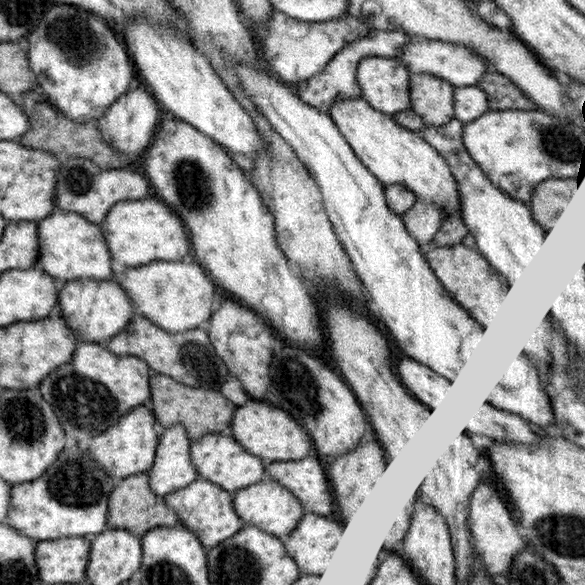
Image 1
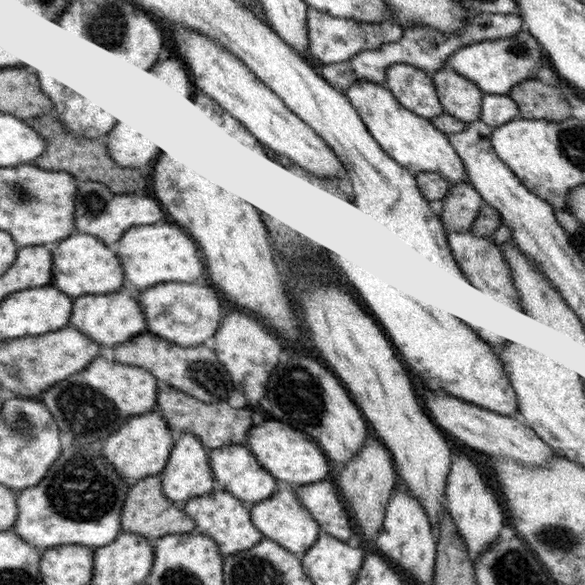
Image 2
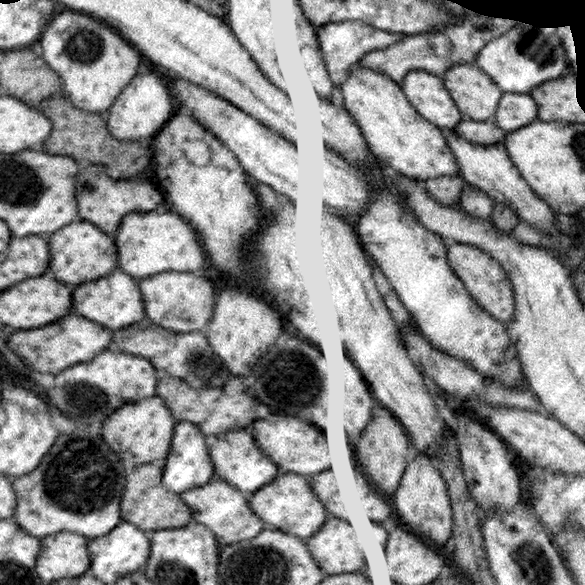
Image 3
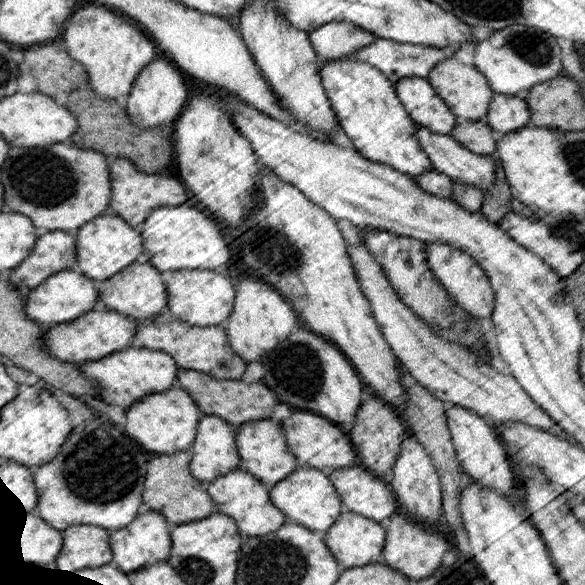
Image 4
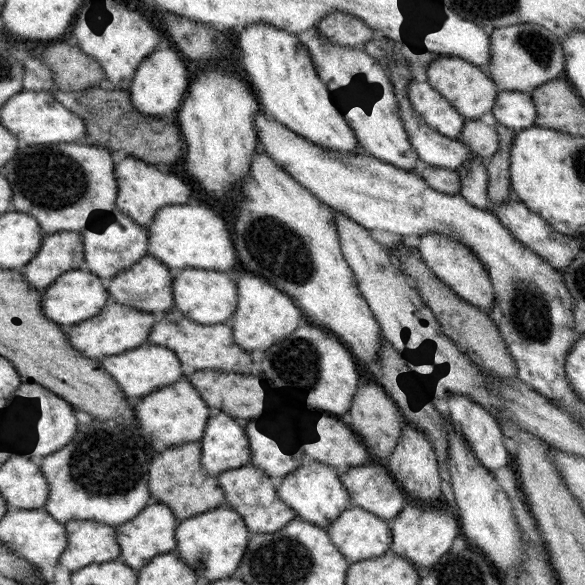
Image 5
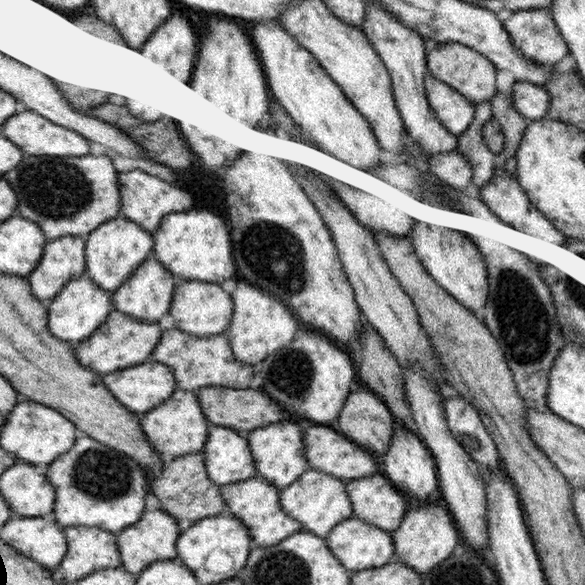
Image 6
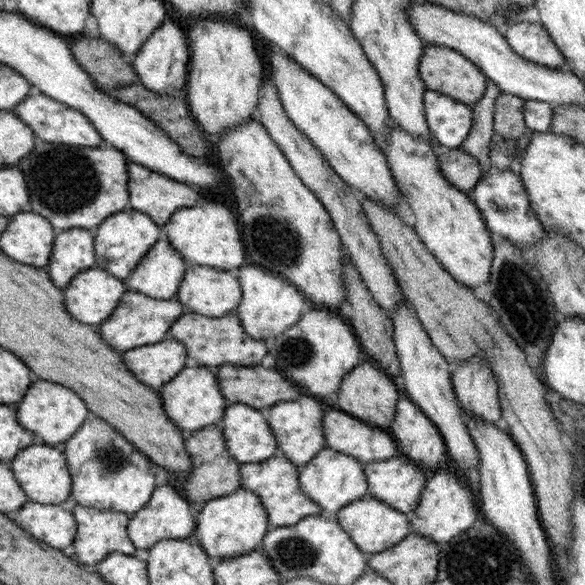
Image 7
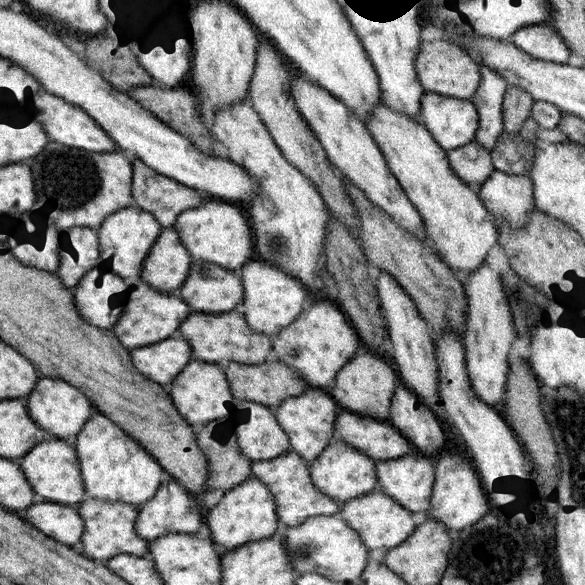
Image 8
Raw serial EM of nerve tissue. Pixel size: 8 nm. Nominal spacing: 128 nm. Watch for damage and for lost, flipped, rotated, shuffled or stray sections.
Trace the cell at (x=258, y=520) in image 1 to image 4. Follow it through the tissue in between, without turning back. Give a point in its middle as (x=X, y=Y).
(x=308, y=497)

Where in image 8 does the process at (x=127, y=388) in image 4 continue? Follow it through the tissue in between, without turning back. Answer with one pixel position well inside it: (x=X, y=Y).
(x=162, y=363)

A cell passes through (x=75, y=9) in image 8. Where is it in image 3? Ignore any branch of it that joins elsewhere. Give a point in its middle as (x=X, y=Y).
(x=14, y=9)

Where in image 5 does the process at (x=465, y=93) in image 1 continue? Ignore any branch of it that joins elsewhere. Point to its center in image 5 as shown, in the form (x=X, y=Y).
(x=515, y=110)

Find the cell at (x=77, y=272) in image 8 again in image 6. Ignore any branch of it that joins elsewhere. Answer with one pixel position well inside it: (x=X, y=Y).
(x=65, y=259)

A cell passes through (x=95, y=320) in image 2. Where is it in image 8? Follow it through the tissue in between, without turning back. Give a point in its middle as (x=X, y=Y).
(x=169, y=263)

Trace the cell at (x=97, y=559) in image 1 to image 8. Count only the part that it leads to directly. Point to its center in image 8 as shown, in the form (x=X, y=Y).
(x=173, y=511)

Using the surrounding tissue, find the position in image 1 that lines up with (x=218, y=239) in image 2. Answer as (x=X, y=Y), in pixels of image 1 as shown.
(x=210, y=215)

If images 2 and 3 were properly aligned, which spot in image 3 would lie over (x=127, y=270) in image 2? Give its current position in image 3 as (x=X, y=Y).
(x=117, y=260)

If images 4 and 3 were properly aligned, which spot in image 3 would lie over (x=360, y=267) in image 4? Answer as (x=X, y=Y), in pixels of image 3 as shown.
(x=370, y=265)

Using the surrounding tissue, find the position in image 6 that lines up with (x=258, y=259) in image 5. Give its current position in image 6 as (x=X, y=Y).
(x=254, y=269)

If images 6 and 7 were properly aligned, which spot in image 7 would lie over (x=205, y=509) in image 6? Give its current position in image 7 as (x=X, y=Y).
(x=212, y=494)

